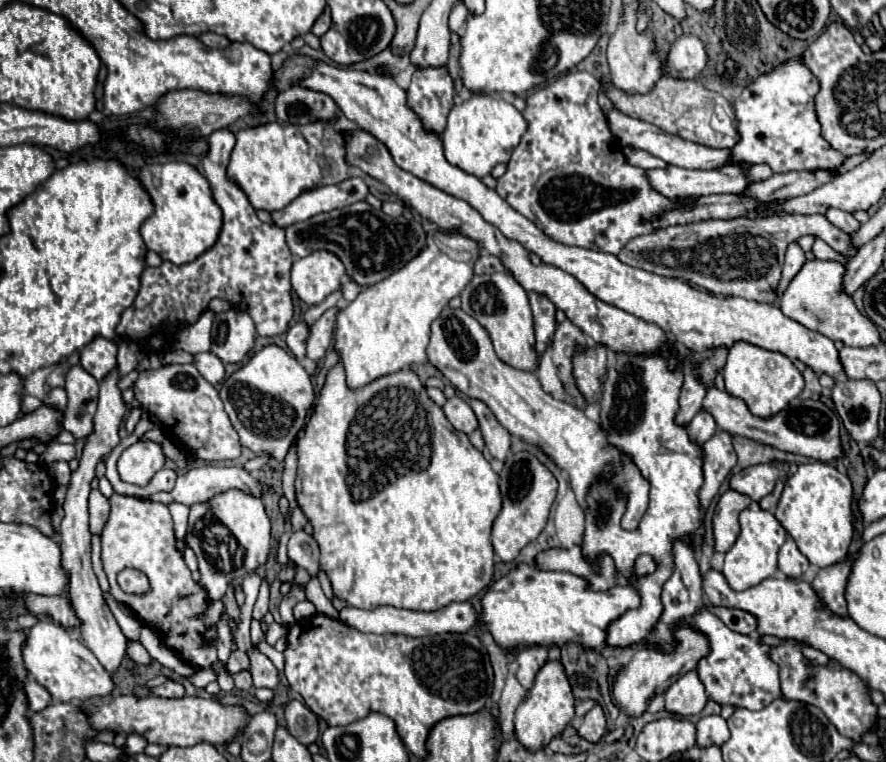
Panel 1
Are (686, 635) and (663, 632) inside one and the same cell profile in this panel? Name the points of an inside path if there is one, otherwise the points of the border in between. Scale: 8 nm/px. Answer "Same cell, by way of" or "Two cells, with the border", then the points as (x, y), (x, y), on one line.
Two cells, with the border (642, 643), (656, 650), (674, 651), (678, 645), (674, 634), (681, 625), (687, 624), (705, 635), (709, 642), (709, 652)

